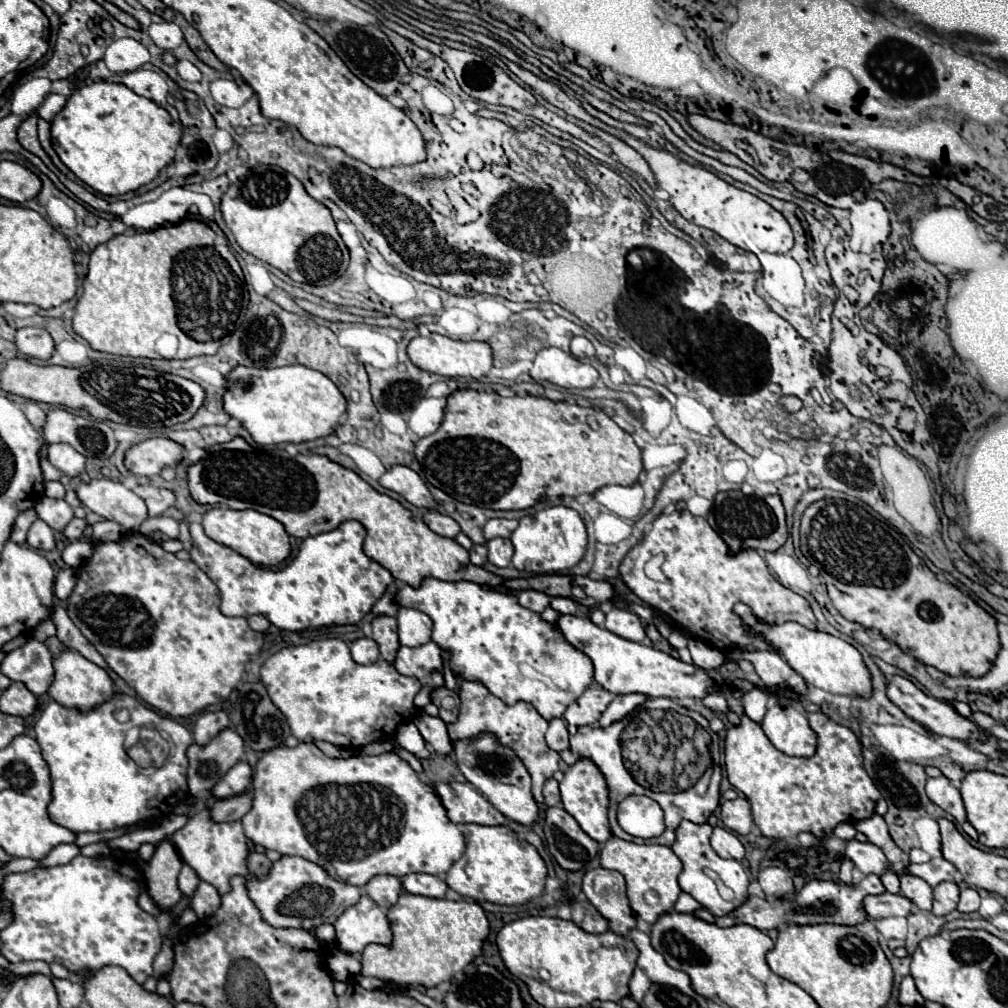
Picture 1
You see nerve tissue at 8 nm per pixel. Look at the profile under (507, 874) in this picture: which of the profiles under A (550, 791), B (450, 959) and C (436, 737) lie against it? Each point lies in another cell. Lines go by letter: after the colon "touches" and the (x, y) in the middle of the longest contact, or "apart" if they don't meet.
A: apart
B: touches (469, 899)
C: apart

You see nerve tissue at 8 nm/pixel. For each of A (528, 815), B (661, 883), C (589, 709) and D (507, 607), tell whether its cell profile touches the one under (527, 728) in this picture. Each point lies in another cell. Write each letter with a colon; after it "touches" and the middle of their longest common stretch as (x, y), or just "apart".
A: touches (513, 750)
B: apart
C: apart
D: touches (503, 700)

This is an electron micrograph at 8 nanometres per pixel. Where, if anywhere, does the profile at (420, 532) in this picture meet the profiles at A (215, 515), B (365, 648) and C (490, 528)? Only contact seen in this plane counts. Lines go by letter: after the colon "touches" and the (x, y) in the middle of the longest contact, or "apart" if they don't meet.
A: touches (259, 512)
B: apart
C: apart

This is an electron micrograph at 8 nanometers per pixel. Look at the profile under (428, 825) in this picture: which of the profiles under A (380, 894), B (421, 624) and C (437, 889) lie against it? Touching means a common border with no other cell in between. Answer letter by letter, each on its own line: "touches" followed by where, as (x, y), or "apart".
A: touches (380, 874)
B: apart
C: touches (422, 872)

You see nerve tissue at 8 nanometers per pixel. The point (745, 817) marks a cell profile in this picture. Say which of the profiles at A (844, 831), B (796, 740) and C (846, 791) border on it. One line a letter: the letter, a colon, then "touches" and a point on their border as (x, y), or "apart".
A: apart
B: apart
C: touches (750, 809)

